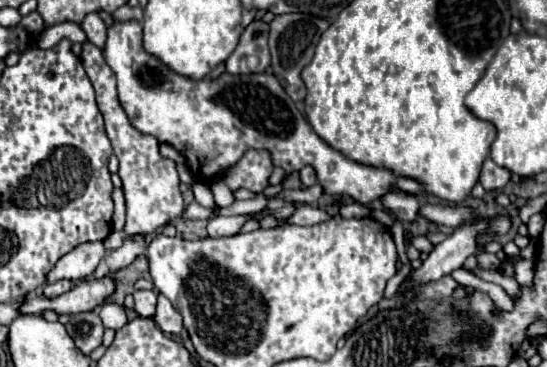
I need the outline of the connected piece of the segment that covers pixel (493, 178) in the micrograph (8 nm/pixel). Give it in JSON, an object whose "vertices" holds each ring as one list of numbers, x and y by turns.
{"vertices":[[487,158,487,160,483,162,479,182,483,184,485,190,497,190,497,188,503,188,509,180,511,180,511,172,509,172,507,168,497,166,491,158]]}

